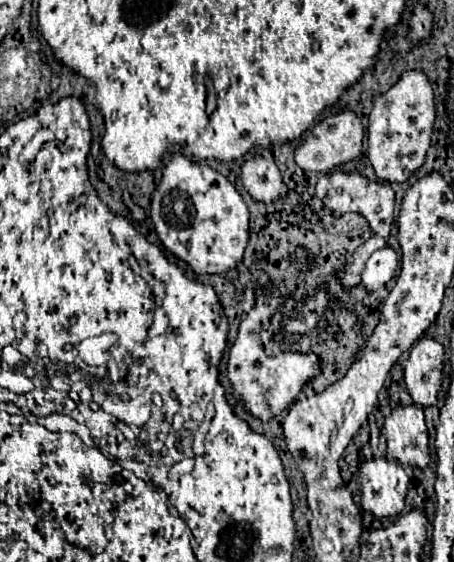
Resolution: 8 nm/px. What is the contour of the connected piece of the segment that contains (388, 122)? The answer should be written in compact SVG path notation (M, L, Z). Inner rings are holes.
M421 70L403 72L397 84L373 102L368 116L367 152L375 174L385 182L405 182L425 160L425 152L433 134L433 122L433 88L427 74Z

